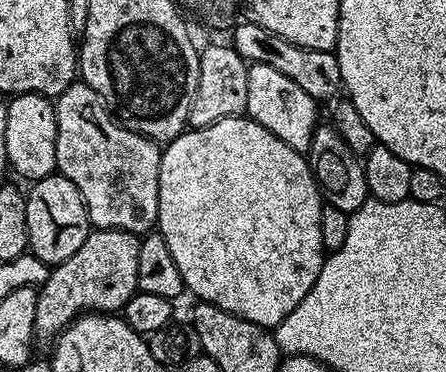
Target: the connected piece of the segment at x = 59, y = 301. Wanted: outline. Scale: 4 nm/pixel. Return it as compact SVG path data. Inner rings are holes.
M121 229L91 230L86 243L82 243L70 259L55 266L44 285L39 286L36 337L59 337L62 330L85 311L116 313L123 310L126 302L138 291L139 246L137 234Z

